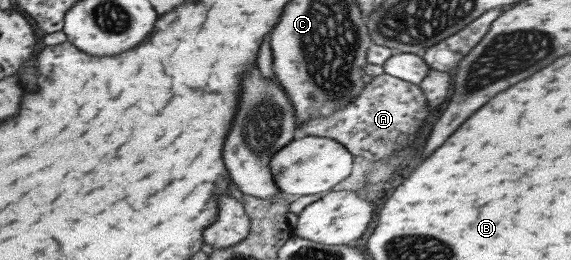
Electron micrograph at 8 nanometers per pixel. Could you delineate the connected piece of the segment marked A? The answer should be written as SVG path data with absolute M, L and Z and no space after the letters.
M383 72L380 76L373 76L352 102L327 117L305 120L298 127L306 136L334 139L352 157L360 156L366 161L374 162L386 159L395 150L409 146L424 124L428 111L426 97L419 85L410 84Z

